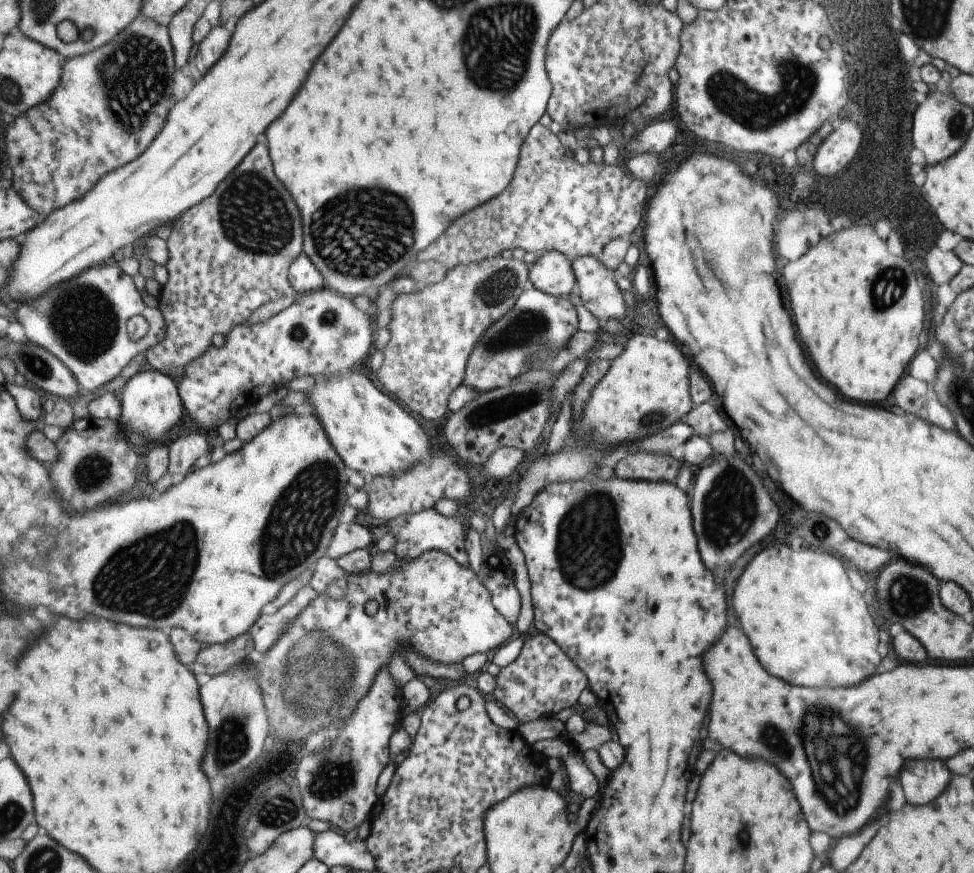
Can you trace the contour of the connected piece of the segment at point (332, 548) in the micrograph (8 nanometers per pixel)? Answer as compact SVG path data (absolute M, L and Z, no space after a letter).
M359 523L341 524L335 528L333 537L327 546L326 557L335 561L339 556L348 554L353 550L370 548L372 534Z

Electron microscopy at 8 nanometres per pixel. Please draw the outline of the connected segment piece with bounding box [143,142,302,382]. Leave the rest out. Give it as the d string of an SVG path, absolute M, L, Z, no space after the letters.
M257 142L249 152L247 156L237 164L237 168L233 168L233 172L221 180L221 184L217 184L215 192L201 200L199 204L195 204L192 208L187 208L177 219L171 222L171 234L167 236L167 262L165 262L165 270L167 271L167 282L161 285L161 291L158 295L158 308L163 316L163 322L165 322L165 338L159 340L157 344L153 344L150 348L144 351L144 358L147 363L147 367L152 370L160 372L165 376L168 376L173 382L177 382L183 374L185 374L185 368L187 364L191 364L195 358L201 358L209 346L212 345L211 338L214 334L220 334L227 336L231 332L233 326L243 323L249 317L251 312L254 312L257 308L263 306L267 302L276 300L282 297L294 297L295 293L293 288L289 285L287 274L291 262L302 253L302 236L301 236L301 220L299 220L299 212L293 204L291 198L279 198L279 194L285 194L287 190L281 186L281 182L273 176L271 168L269 168L269 156L267 156L267 148Z

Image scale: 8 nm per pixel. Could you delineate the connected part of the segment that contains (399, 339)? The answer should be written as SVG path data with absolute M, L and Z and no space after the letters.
M496 255L479 263L447 269L443 280L436 284L398 295L389 306L391 320L386 326L389 342L383 349L383 362L375 372L387 394L424 419L443 417L449 394L461 384L465 360L475 348L473 344L491 322L513 308L527 276L524 263Z

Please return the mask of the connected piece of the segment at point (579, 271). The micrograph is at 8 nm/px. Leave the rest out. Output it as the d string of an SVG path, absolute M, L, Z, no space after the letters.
M579 256L572 264L575 292L582 306L602 325L609 319L625 320L627 310L622 292L617 288L615 272L605 268L598 259Z

